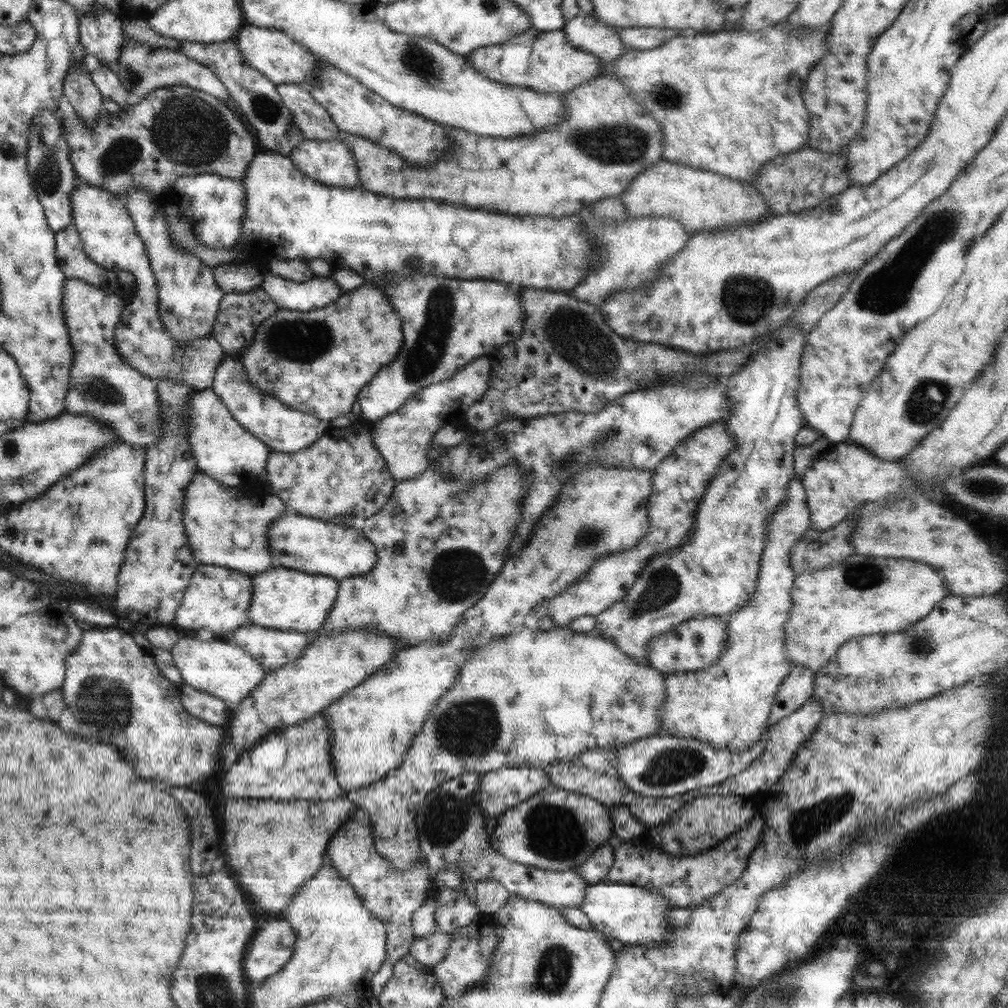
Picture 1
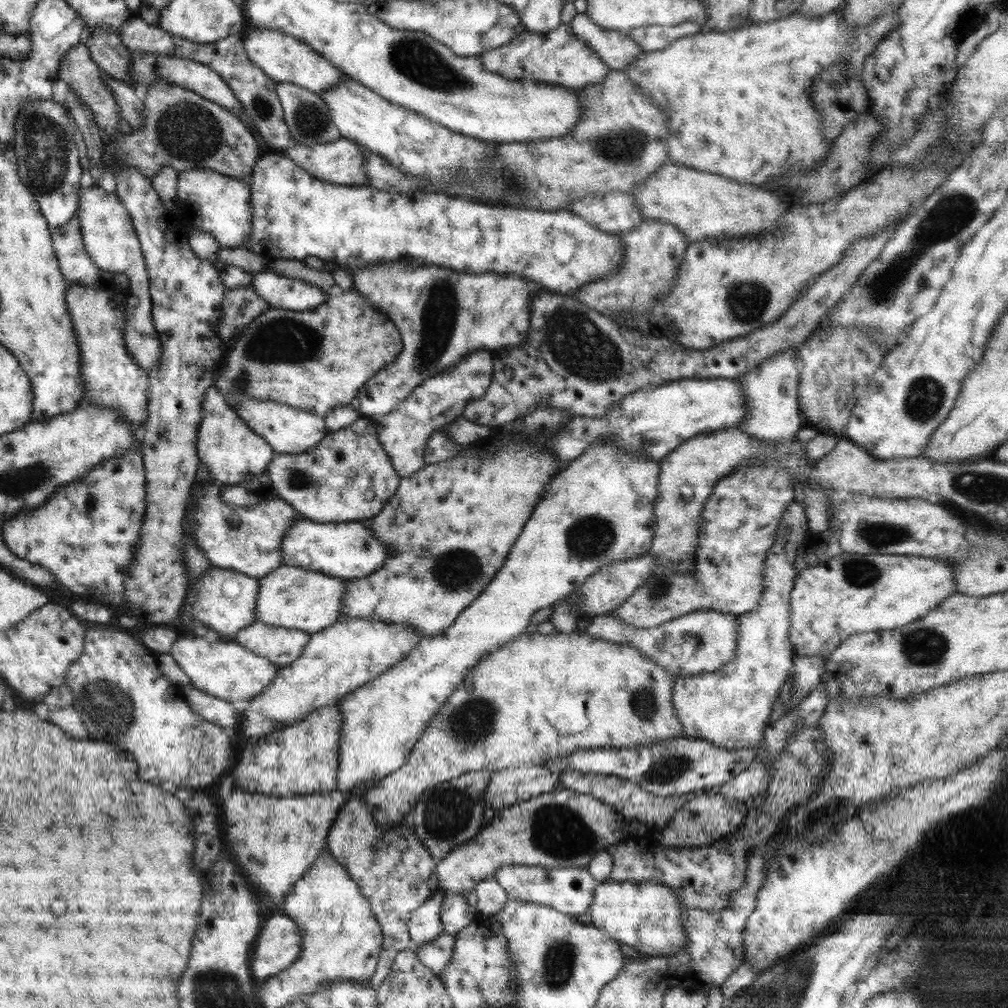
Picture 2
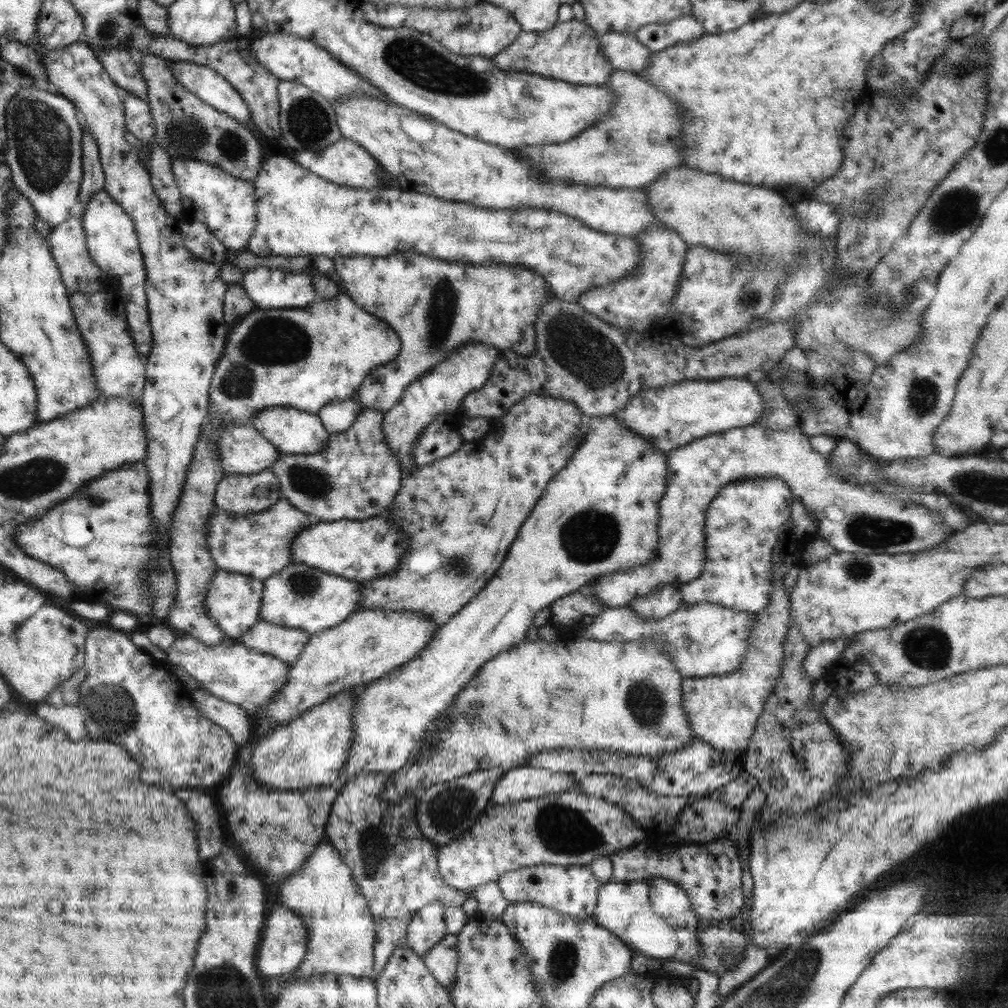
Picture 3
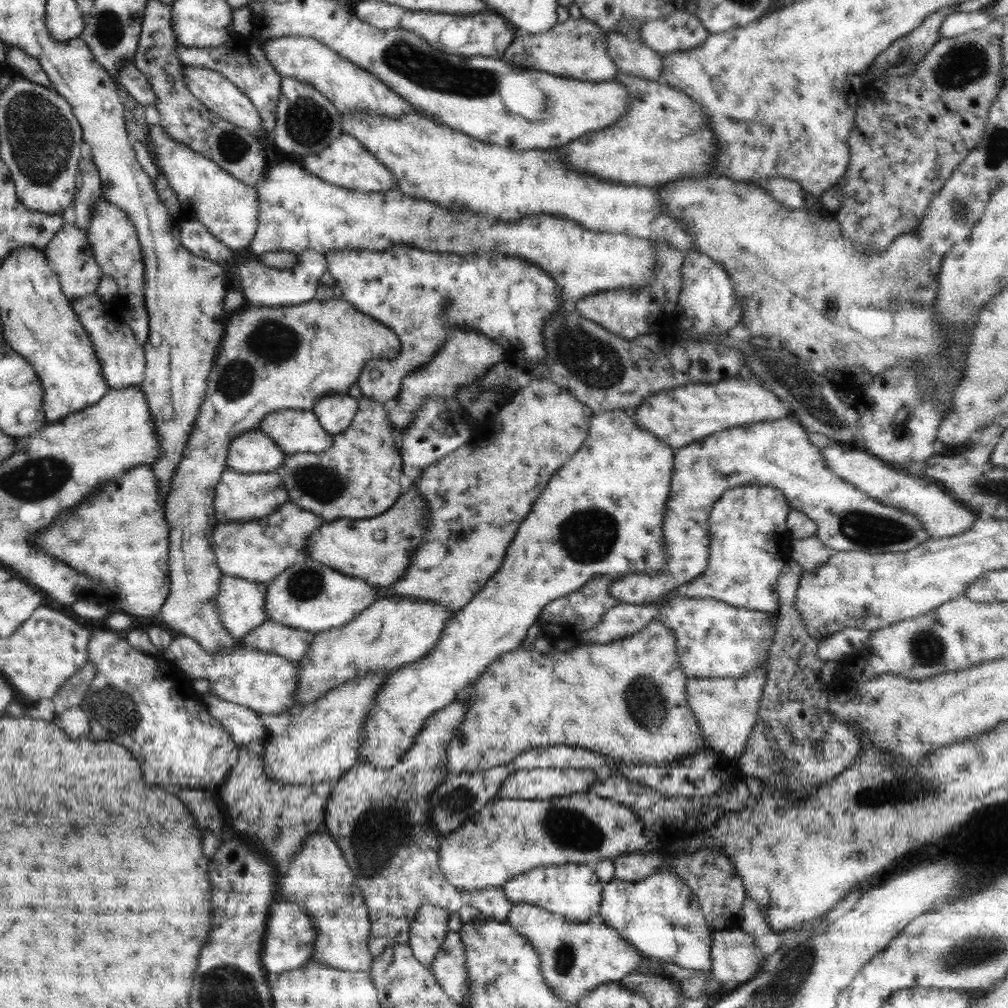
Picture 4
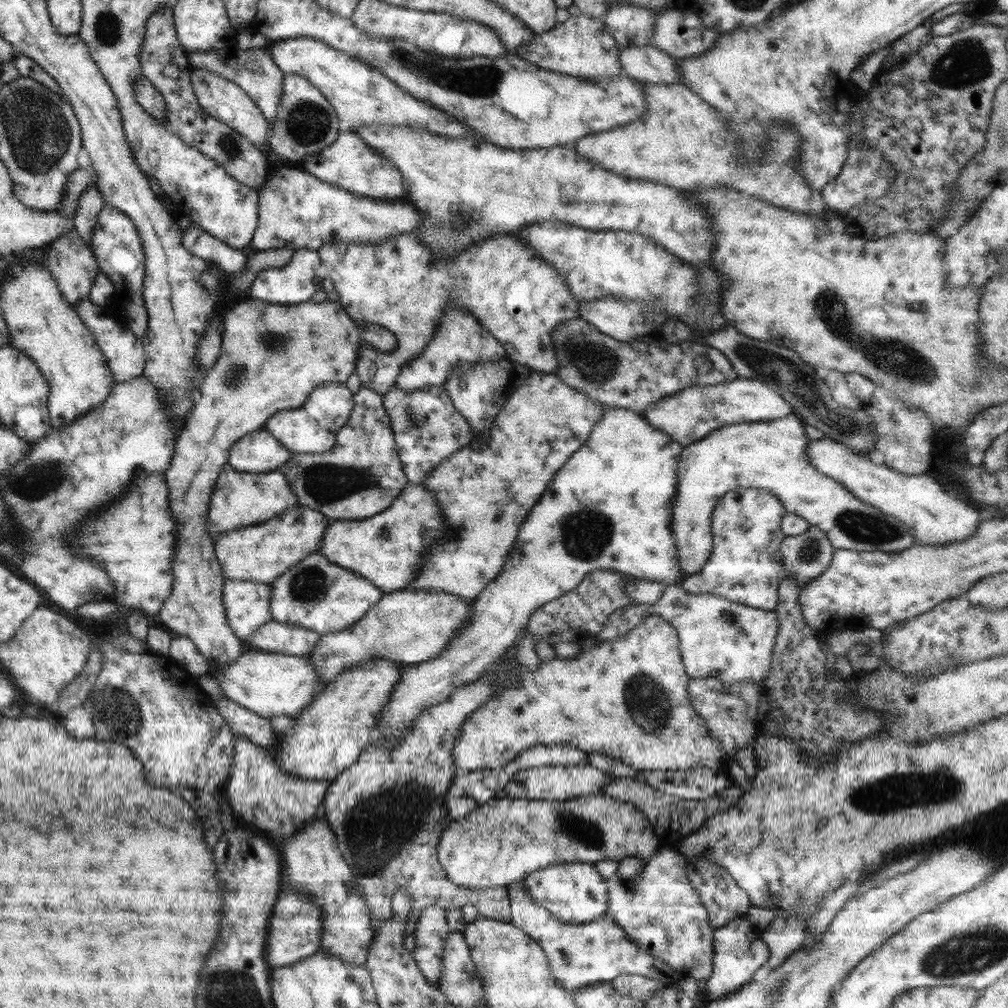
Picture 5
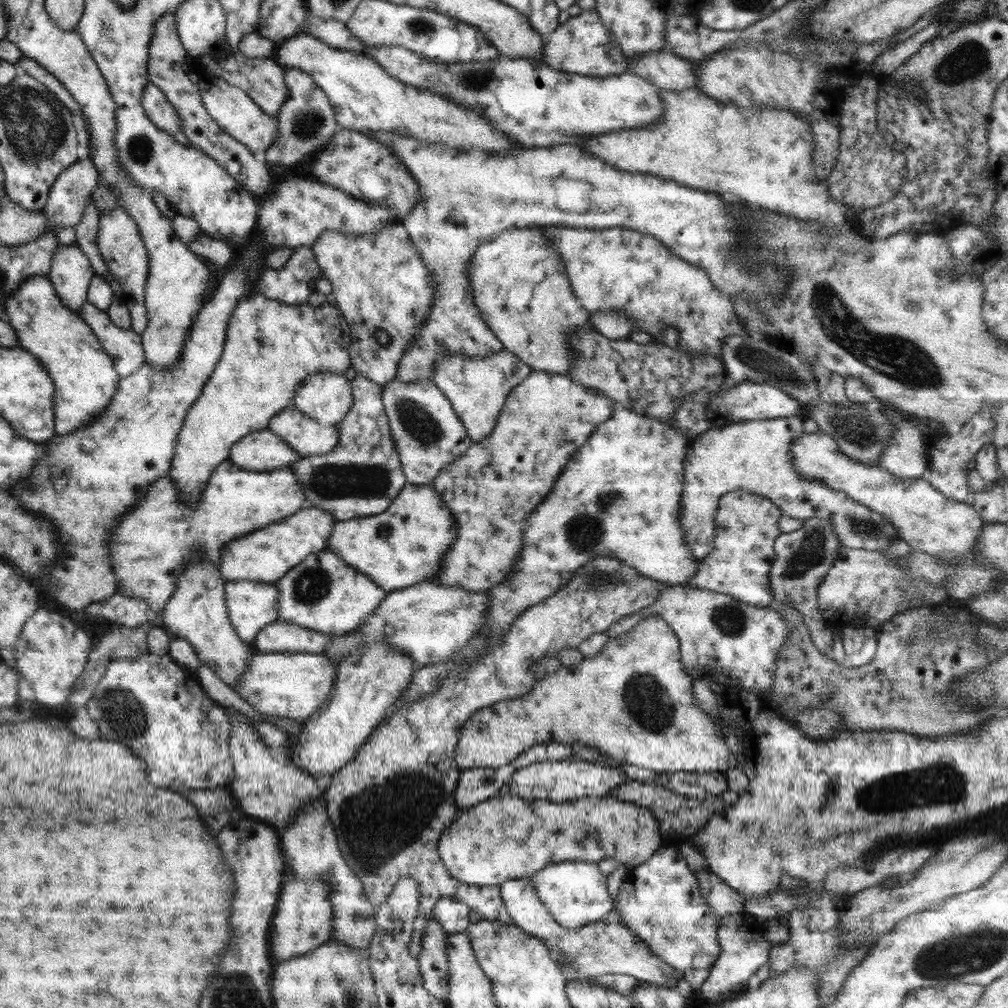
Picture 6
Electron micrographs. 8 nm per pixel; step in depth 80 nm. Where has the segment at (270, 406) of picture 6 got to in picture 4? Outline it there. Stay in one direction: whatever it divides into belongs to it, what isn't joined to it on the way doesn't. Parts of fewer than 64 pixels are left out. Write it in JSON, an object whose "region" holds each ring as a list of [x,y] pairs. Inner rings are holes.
{"region":[[[340,295],[329,300],[298,305],[243,306],[227,315],[222,337],[209,371],[204,399],[199,405],[180,461],[174,468],[171,487],[164,498],[170,583],[168,596],[158,610],[159,620],[167,630],[175,630],[180,635],[192,638],[207,654],[234,647],[232,636],[223,628],[215,610],[214,599],[217,597],[217,585],[222,574],[215,565],[211,550],[211,534],[216,523],[212,507],[214,485],[226,467],[229,442],[243,430],[257,429],[261,419],[270,412],[281,409],[311,410],[313,403],[324,394],[347,393],[349,386],[356,383],[364,362],[371,358],[395,358],[400,349],[399,340],[389,327],[365,316]]]}

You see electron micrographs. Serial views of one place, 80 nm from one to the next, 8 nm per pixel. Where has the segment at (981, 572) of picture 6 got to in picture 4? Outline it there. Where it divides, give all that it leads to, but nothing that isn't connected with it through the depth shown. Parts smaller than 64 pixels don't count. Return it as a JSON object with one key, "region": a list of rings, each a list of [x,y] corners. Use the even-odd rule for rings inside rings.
{"region":[[[835,442],[831,446],[818,449],[818,451],[824,458],[824,465],[827,467],[827,470],[830,470],[842,481],[853,485],[857,490],[864,492],[869,496],[869,498],[880,502],[883,506],[892,506],[897,510],[904,510],[907,514],[912,514],[912,516],[914,516],[917,521],[923,525],[925,533],[927,533],[931,539],[959,535],[965,532],[965,530],[968,530],[976,519],[976,516],[971,514],[969,508],[966,508],[966,506],[961,504],[961,502],[955,500],[952,496],[949,496],[949,494],[947,494],[947,492],[945,492],[941,487],[938,487],[935,482],[912,477],[911,475],[906,475],[901,471],[893,470],[891,466],[888,466],[872,454],[869,454],[867,451],[862,450],[859,447],[849,447],[849,449],[846,449],[844,444]]]}

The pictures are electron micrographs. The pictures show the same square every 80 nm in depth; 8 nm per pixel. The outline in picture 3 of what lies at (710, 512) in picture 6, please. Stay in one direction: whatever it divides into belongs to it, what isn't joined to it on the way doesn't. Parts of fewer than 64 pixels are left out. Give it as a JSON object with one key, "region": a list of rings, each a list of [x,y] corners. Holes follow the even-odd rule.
{"region":[[[755,423],[744,426],[737,427],[735,429],[727,429],[718,433],[708,434],[701,438],[693,439],[691,442],[684,444],[683,446],[678,446],[677,449],[670,450],[668,453],[665,453],[666,456],[666,465],[668,466],[666,472],[666,486],[664,486],[663,496],[659,499],[658,502],[658,520],[657,520],[657,547],[655,548],[655,557],[653,561],[649,561],[645,566],[637,566],[633,569],[623,569],[616,570],[616,572],[610,572],[609,574],[601,574],[596,576],[594,580],[591,580],[591,586],[593,586],[593,596],[595,599],[599,599],[602,602],[602,605],[607,608],[617,608],[617,607],[627,607],[633,599],[637,597],[645,597],[655,591],[657,587],[661,584],[669,584],[670,582],[687,582],[692,578],[695,578],[703,567],[703,524],[705,518],[705,511],[708,509],[709,503],[716,497],[717,491],[736,480],[741,480],[742,478],[778,478],[785,482],[786,486],[789,487],[792,498],[799,500],[804,506],[806,512],[812,512],[814,518],[817,520],[817,534],[819,537],[829,544],[829,547],[833,547],[835,551],[838,552],[849,552],[849,553],[862,553],[862,554],[905,554],[909,552],[921,552],[921,550],[931,550],[939,544],[943,544],[949,536],[955,534],[955,529],[943,525],[941,521],[928,509],[916,502],[910,502],[908,498],[889,498],[888,496],[883,496],[879,492],[869,489],[868,487],[859,487],[853,482],[844,481],[841,477],[834,475],[832,470],[826,465],[826,456],[822,454],[817,454],[817,451],[812,449],[812,446],[809,444],[808,437],[806,437],[800,430],[798,425],[793,426],[792,429],[786,431],[774,431],[771,429],[766,429],[765,427],[760,427]]]}

